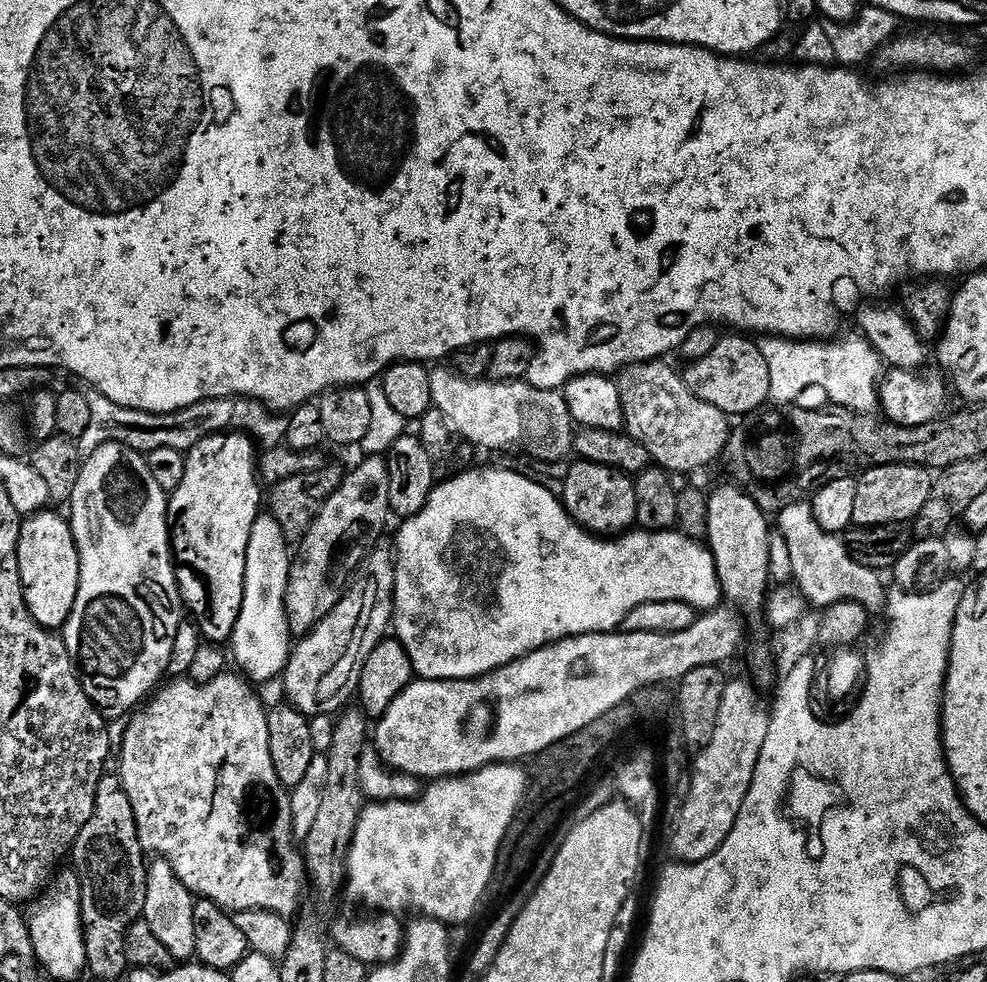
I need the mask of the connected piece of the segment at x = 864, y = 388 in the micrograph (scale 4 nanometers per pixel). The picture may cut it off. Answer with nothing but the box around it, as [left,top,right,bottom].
[759,335,882,414]

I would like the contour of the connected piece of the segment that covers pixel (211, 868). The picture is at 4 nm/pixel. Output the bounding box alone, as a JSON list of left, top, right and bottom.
[118,670,298,917]

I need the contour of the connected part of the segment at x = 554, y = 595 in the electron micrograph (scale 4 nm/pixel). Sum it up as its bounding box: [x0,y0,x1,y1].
[391,468,631,680]

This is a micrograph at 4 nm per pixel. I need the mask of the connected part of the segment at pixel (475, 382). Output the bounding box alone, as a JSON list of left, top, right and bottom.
[428,366,576,461]

